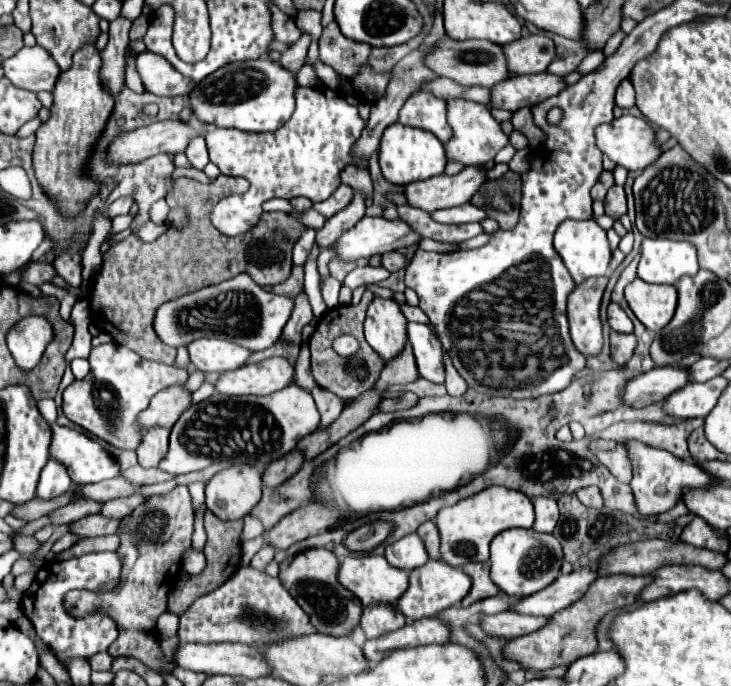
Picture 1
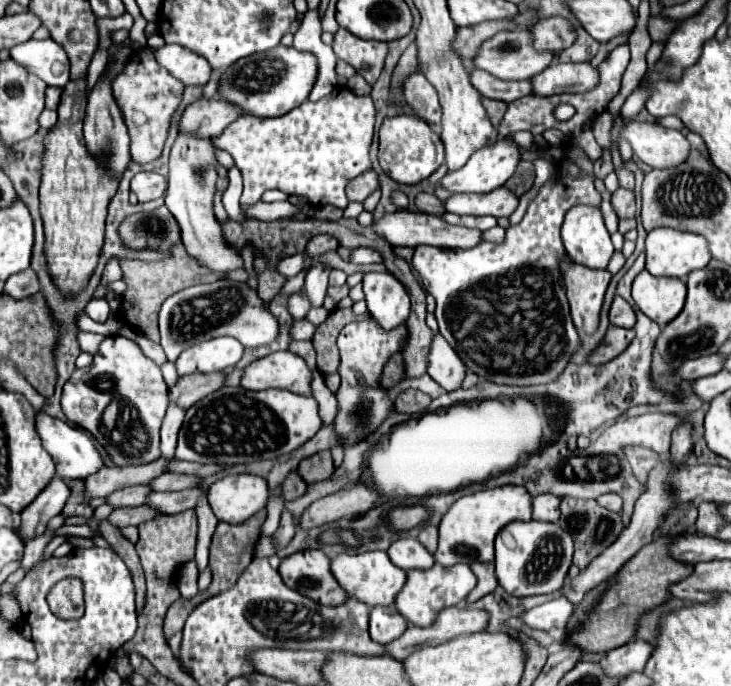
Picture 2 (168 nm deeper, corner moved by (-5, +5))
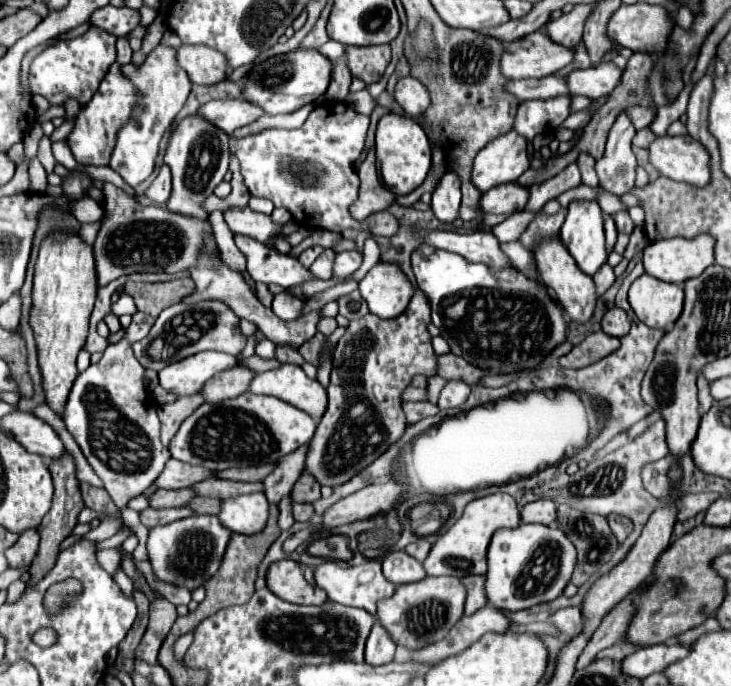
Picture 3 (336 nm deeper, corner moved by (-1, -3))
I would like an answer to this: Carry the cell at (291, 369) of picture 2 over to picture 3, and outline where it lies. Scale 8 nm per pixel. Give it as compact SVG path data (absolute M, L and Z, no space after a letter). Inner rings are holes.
M283 364L277 370L257 374L249 390L253 394L267 394L285 400L287 404L305 410L315 420L327 410L327 390L295 364Z

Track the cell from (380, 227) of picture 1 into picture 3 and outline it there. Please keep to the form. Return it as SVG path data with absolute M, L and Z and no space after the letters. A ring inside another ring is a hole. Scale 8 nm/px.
M429 232L425 234L425 244L435 248L455 252L469 262L483 262L493 268L513 266L509 256L501 250L499 240L493 232L475 232L475 234L459 234L459 232Z

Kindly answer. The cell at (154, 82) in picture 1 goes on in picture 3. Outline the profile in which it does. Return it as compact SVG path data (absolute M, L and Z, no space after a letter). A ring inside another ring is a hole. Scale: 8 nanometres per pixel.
M181 46L177 58L193 84L211 86L227 78L229 66L225 66L225 56L209 50L209 46Z

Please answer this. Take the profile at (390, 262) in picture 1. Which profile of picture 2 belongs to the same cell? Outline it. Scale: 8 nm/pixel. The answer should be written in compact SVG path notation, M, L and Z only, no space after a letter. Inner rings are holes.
M355 248L351 254L351 262L353 264L375 264L375 262L383 262L383 256L379 250L373 250L373 248Z

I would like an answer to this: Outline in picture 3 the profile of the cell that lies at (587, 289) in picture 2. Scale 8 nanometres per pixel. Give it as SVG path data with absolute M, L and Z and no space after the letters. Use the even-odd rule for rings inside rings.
M557 234L557 238L549 238L549 242L541 242L541 246L537 246L535 262L537 262L541 280L545 282L547 288L551 288L557 294L557 300L563 304L563 308L571 316L571 320L577 324L587 322L595 310L595 284L593 284L591 276L587 276L579 270L573 256L565 250L565 244L561 242L559 234Z

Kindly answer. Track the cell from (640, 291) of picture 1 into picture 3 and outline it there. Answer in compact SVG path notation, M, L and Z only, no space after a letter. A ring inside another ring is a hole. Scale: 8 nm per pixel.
M643 274L629 288L629 304L643 324L669 330L683 310L683 286Z

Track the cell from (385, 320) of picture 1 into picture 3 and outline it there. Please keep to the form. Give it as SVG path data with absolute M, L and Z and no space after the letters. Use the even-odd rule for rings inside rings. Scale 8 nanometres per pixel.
M391 262L375 264L359 282L359 290L369 310L381 318L395 318L401 314L415 292L403 270Z

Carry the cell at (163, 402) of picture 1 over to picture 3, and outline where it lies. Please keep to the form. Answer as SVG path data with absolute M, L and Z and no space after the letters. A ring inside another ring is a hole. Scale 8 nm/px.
M237 362L237 366L223 370L215 378L211 378L201 390L201 394L205 396L205 402L213 402L213 404L229 398L237 398L239 394L249 390L249 382L253 380L253 376L255 376L253 370Z

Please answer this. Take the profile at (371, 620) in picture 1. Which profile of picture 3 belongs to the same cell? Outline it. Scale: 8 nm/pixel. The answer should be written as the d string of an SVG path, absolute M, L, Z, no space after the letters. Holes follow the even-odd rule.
M375 622L373 630L367 638L365 662L373 664L373 666L389 664L389 662L393 662L393 654L395 654L395 642L387 634L387 630L383 626L379 626L379 622Z

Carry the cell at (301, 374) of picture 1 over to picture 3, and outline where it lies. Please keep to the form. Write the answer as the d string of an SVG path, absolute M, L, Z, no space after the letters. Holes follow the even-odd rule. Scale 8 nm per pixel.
M277 346L275 348L275 358L281 362L281 364L303 364L305 360L303 360L303 356L297 352L297 350L293 350L293 348L289 348L289 346Z

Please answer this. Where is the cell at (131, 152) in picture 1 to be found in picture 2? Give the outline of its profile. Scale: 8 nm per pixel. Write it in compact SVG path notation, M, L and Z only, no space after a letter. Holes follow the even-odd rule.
M201 98L185 108L179 120L179 132L181 134L193 134L197 138L213 138L221 134L237 116L241 114L241 108L217 100L217 98Z

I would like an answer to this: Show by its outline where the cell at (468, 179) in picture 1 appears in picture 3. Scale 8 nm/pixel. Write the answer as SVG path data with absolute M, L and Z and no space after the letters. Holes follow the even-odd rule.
M515 130L491 140L475 156L471 174L473 184L481 192L487 192L497 184L517 180L529 168L527 144L527 138Z

